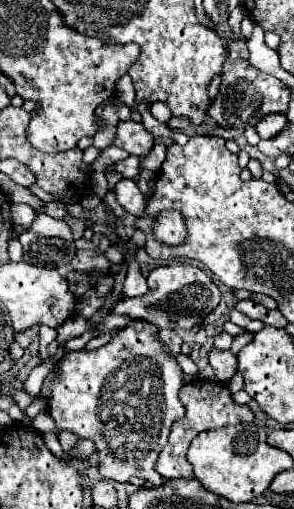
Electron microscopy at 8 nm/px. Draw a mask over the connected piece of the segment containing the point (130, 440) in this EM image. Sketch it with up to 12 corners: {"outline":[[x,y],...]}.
{"outline":[[158,327],[70,351],[50,415],[92,439],[106,479],[154,469],[186,415]]}

